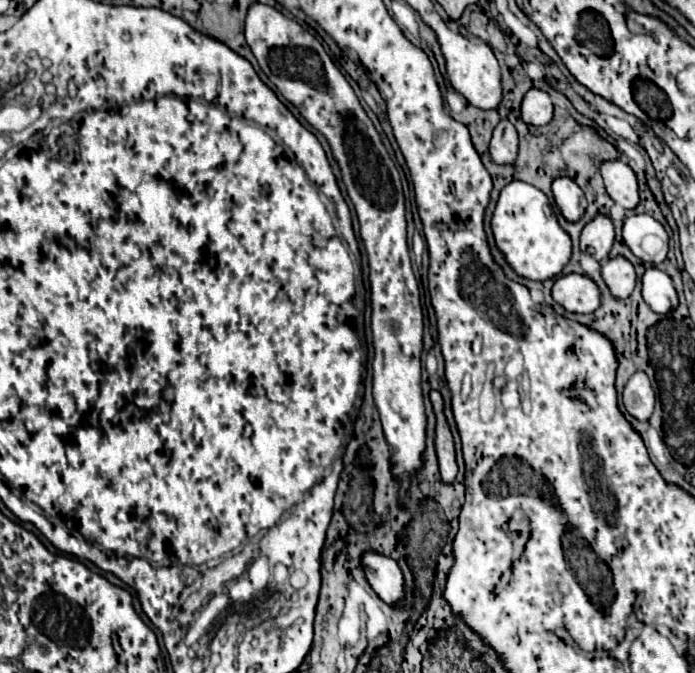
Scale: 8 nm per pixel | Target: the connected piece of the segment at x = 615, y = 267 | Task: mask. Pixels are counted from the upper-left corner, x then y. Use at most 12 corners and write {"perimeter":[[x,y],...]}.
{"perimeter":[[623,256],[603,262],[601,272],[613,296],[627,298],[637,274]]}

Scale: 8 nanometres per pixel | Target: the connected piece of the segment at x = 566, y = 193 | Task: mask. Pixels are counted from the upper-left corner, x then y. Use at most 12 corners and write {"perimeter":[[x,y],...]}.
{"perimeter":[[571,178],[553,180],[553,196],[569,222],[583,216],[587,200]]}

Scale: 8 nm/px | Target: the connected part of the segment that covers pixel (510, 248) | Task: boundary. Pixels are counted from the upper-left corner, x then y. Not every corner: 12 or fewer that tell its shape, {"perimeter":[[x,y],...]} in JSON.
{"perimeter":[[509,182],[491,218],[495,242],[523,278],[549,280],[571,238],[549,198]]}

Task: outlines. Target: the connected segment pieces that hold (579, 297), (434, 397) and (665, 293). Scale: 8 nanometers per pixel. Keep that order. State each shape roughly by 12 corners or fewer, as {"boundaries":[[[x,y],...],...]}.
{"boundaries":[[[583,274],[555,280],[553,298],[569,312],[601,304],[599,286]],[[429,392],[435,412],[435,450],[443,482],[457,476],[455,446],[443,398]],[[659,268],[643,274],[643,300],[657,314],[679,304],[671,276]]]}

